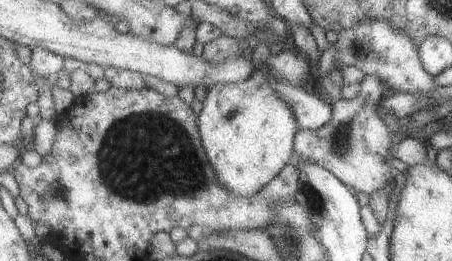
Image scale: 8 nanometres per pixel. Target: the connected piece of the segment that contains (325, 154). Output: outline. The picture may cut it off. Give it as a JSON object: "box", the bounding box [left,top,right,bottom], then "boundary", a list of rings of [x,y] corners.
{"box":[296,75,398,198],"boundary":[[[366,75],[361,85],[361,92],[354,100],[341,99],[334,105],[335,111],[331,123],[327,123],[325,127],[321,127],[317,131],[302,129],[297,134],[296,156],[305,159],[305,161],[313,161],[313,163],[319,163],[319,165],[327,167],[329,171],[333,171],[337,177],[340,177],[343,183],[355,188],[361,197],[368,198],[375,195],[377,191],[383,191],[385,187],[398,183],[397,169],[391,165],[391,160],[395,158],[393,153],[396,144],[394,133],[387,127],[387,123],[383,121],[383,117],[379,115],[380,111],[378,110],[381,100],[390,93],[389,83],[383,81],[377,75]]]}

